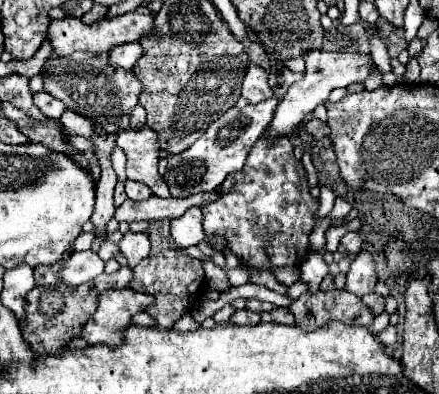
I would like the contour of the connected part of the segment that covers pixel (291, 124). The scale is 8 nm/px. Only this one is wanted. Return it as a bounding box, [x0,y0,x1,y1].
[267,50,373,144]

